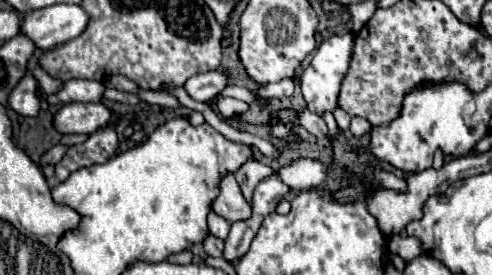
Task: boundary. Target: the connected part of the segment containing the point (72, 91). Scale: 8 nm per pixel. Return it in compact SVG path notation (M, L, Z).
M72 78L64 84L64 88L52 96L48 96L49 105L68 104L68 102L102 102L104 84L96 80L78 80Z

